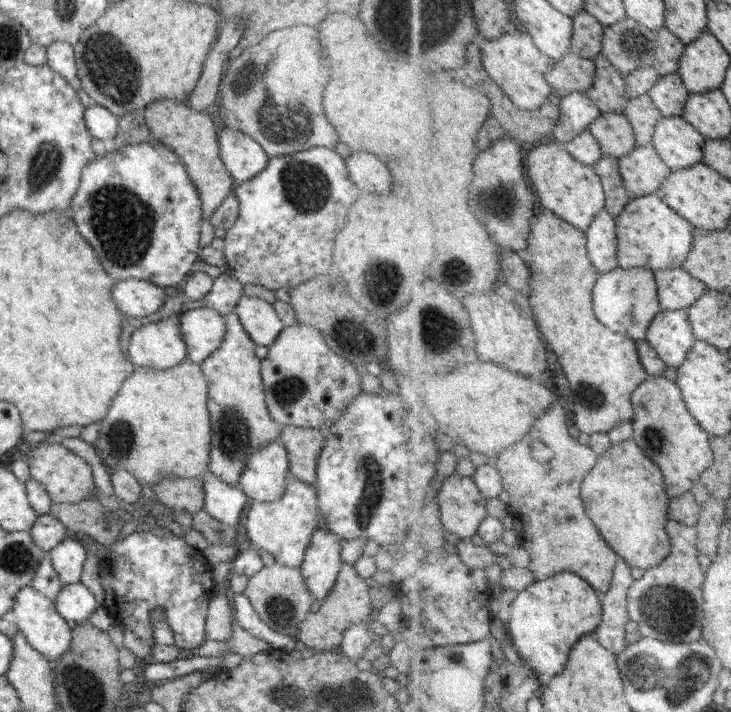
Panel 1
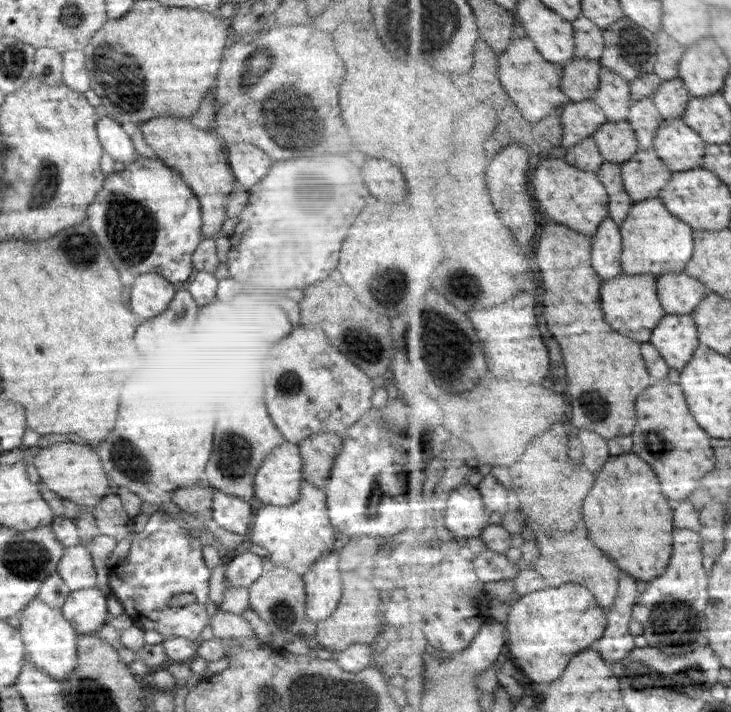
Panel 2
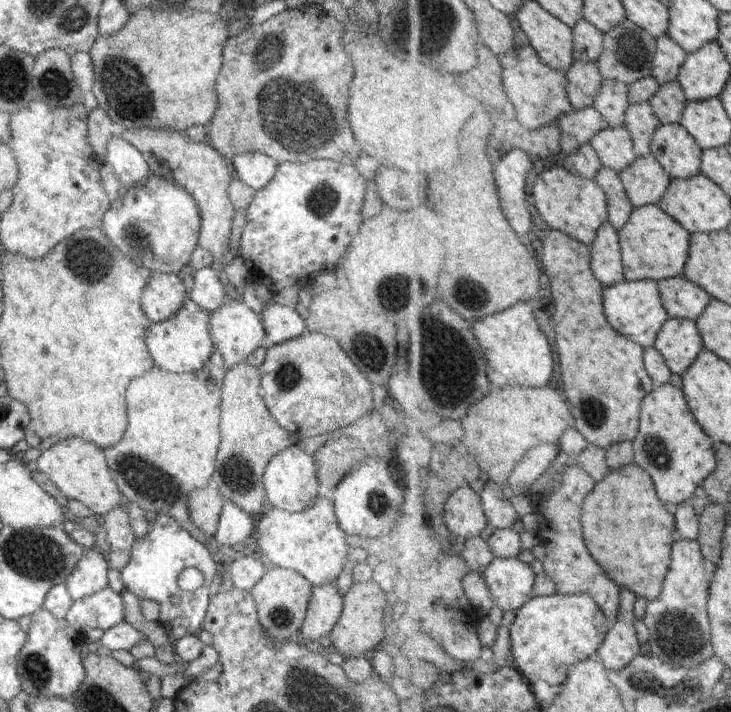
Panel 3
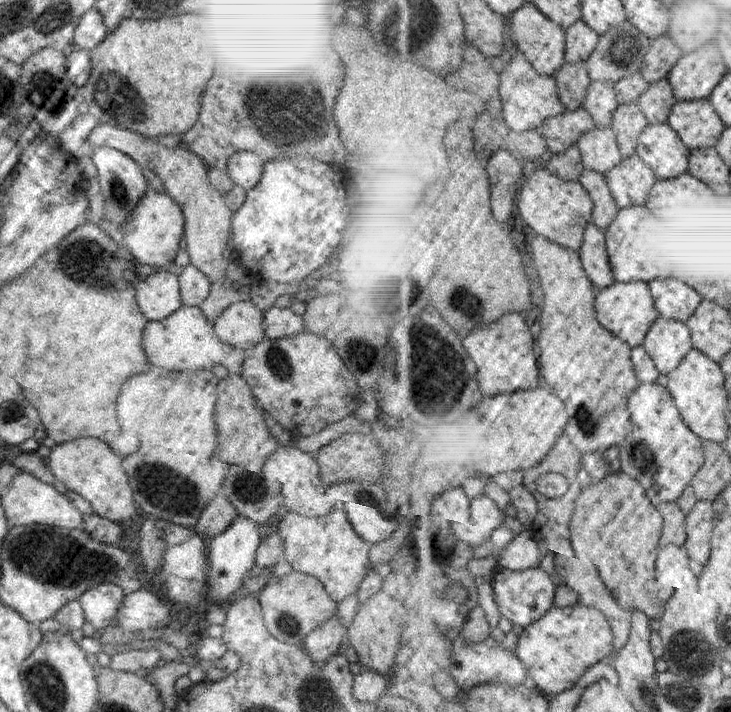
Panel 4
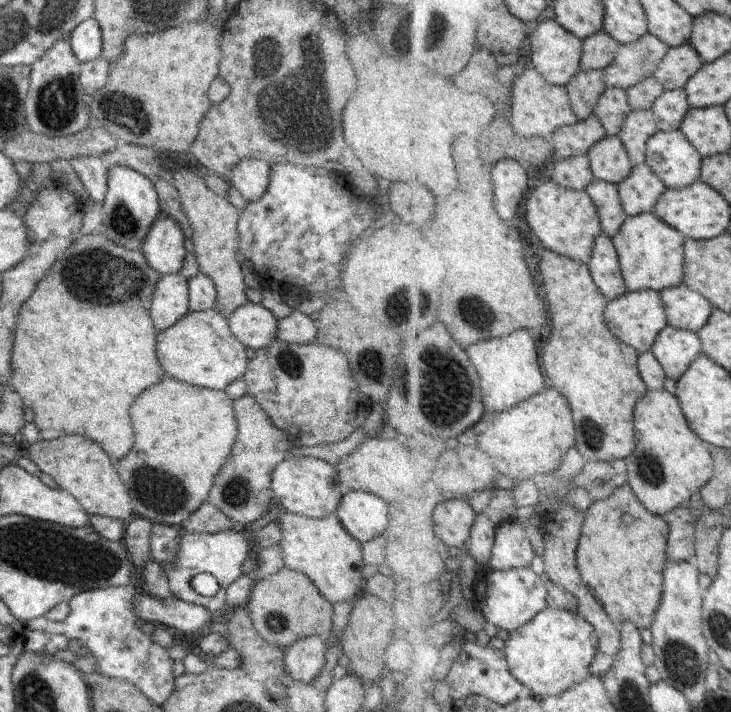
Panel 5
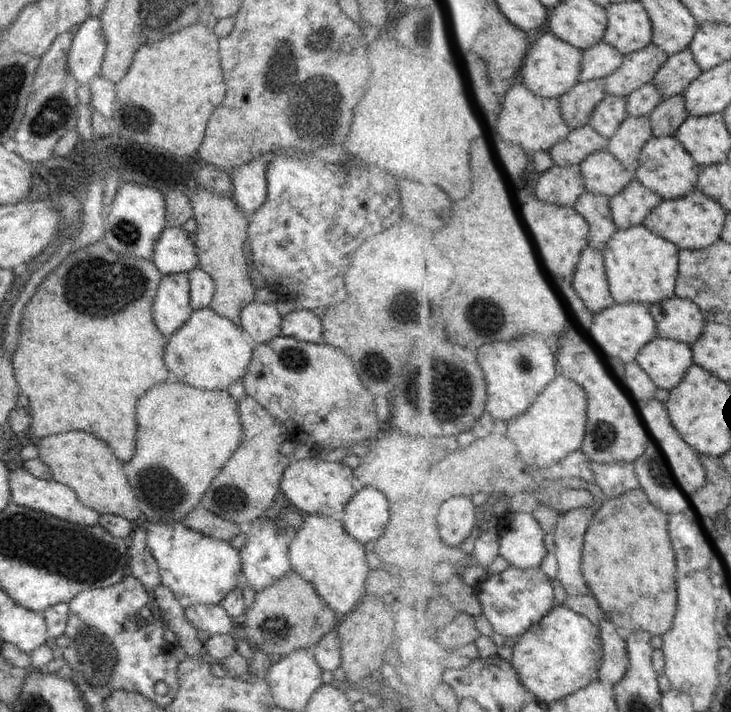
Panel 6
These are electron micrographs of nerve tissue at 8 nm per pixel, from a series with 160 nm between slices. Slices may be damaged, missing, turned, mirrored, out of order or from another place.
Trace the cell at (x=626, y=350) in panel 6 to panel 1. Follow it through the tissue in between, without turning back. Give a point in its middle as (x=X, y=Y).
(x=628, y=301)

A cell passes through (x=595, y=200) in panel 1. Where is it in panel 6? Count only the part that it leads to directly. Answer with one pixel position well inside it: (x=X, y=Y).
(x=552, y=238)

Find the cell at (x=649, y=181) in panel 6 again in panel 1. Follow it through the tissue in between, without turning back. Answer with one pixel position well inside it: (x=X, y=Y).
(x=681, y=144)

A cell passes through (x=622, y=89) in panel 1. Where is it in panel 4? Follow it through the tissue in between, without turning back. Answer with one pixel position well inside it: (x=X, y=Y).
(x=603, y=102)

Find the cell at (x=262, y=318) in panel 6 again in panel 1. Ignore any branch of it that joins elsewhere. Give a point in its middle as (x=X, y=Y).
(x=203, y=330)

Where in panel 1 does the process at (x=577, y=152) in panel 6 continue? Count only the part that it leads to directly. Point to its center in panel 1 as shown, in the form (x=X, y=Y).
(x=578, y=111)

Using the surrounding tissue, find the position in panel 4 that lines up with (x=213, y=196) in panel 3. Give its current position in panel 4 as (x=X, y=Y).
(x=203, y=193)

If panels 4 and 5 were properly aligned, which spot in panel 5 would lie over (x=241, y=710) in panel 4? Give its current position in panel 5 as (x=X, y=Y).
(x=231, y=707)

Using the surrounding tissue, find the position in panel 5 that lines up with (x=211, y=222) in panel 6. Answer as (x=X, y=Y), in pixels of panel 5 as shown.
(x=205, y=225)

